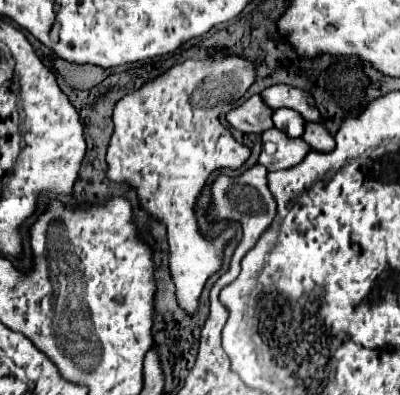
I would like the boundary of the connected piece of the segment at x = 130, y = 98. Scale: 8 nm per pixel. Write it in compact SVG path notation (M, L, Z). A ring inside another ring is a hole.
M216 56L216 58L206 58L206 60L202 60L202 62L186 60L184 64L172 66L164 76L160 76L160 78L156 78L156 80L144 84L140 90L136 90L136 92L132 92L132 94L124 96L124 98L116 104L116 108L114 108L114 116L112 116L112 120L114 120L114 134L112 134L112 140L110 140L110 146L108 146L108 154L106 154L108 178L114 180L114 182L128 182L130 186L134 186L136 192L138 192L138 198L140 198L142 206L144 206L154 218L158 218L158 220L162 220L162 222L166 224L166 228L168 228L168 242L170 242L170 272L172 272L172 278L174 278L174 284L176 284L178 304L180 304L186 312L190 312L190 314L198 308L198 296L200 296L200 292L202 292L206 280L208 280L214 272L220 270L220 264L222 264L222 248L224 248L224 244L234 236L234 230L230 230L230 228L228 228L216 242L210 242L210 240L206 240L204 236L198 234L198 230L196 230L196 218L194 218L194 200L196 200L196 194L200 192L200 188L202 188L204 182L208 180L210 172L214 172L214 170L218 170L218 168L238 168L238 166L242 166L242 164L246 162L246 158L250 156L250 150L248 150L246 146L238 144L238 142L232 138L230 130L226 130L226 128L220 124L220 120L218 120L218 116L220 116L220 102L236 102L238 98L242 98L242 94L250 88L252 82L254 82L254 66L252 66L248 60L242 60L242 58L236 58L236 56L228 56L228 58L218 58L218 56Z

